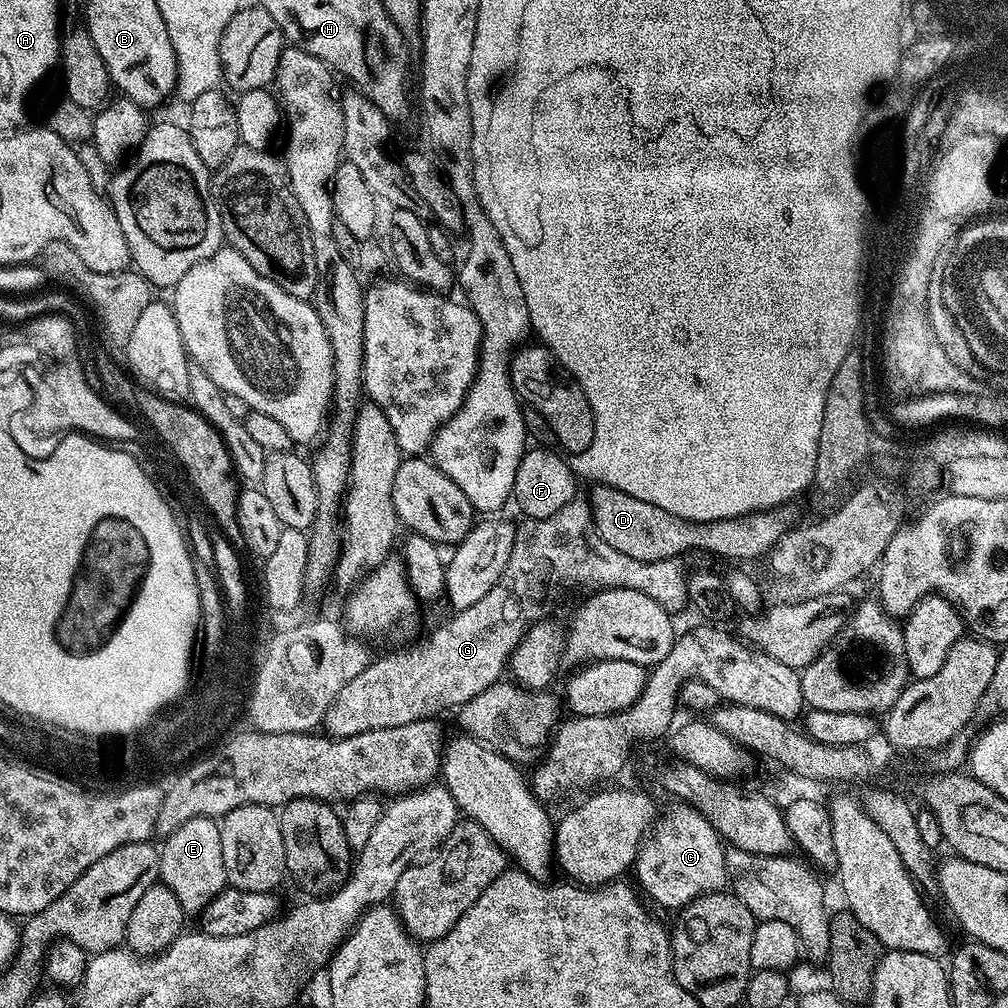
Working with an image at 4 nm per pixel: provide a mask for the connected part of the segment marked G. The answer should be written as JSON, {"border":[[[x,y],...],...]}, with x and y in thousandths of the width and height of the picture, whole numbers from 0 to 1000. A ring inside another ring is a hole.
{"border":[[[582,495],[566,496],[554,510],[546,510],[546,514],[533,516],[521,515],[512,525],[510,546],[506,546],[506,554],[498,565],[498,573],[490,577],[490,581],[482,588],[482,593],[470,597],[470,601],[457,603],[445,613],[441,619],[437,619],[422,635],[414,637],[410,643],[402,647],[389,647],[378,655],[370,654],[355,669],[355,673],[347,673],[339,685],[325,701],[319,715],[324,729],[329,732],[340,732],[359,728],[363,724],[375,724],[387,720],[403,720],[412,714],[432,711],[432,706],[439,702],[455,703],[457,698],[466,696],[478,685],[501,670],[502,660],[507,656],[508,647],[524,628],[524,624],[537,614],[536,611],[543,605],[544,599],[552,595],[556,582],[571,583],[574,579],[591,579],[592,584],[601,583],[628,583],[637,585],[644,593],[649,593],[653,601],[657,601],[663,608],[671,609],[675,602],[684,598],[682,591],[683,567],[679,563],[679,556],[670,554],[657,558],[633,558],[629,554],[621,554],[621,550],[613,550],[609,542],[601,542],[591,528],[587,517],[587,504]]]}

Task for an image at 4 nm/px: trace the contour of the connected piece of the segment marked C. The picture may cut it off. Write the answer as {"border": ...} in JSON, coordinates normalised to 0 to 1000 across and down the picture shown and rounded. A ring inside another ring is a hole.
{"border":[[[678,796],[670,800],[672,802],[665,803],[660,810],[658,807],[657,813],[646,822],[645,828],[635,838],[629,858],[630,876],[637,885],[639,880],[638,888],[666,903],[674,903],[702,885],[715,884],[724,873],[718,854],[720,837],[708,819],[704,819],[691,802],[685,802]]]}

